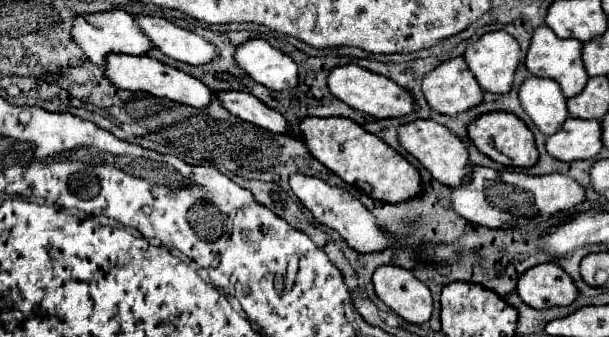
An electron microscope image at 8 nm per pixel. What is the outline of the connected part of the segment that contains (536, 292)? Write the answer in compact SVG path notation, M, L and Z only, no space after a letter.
M544 263L518 277L516 293L532 309L548 309L554 305L570 305L578 289L556 263Z

